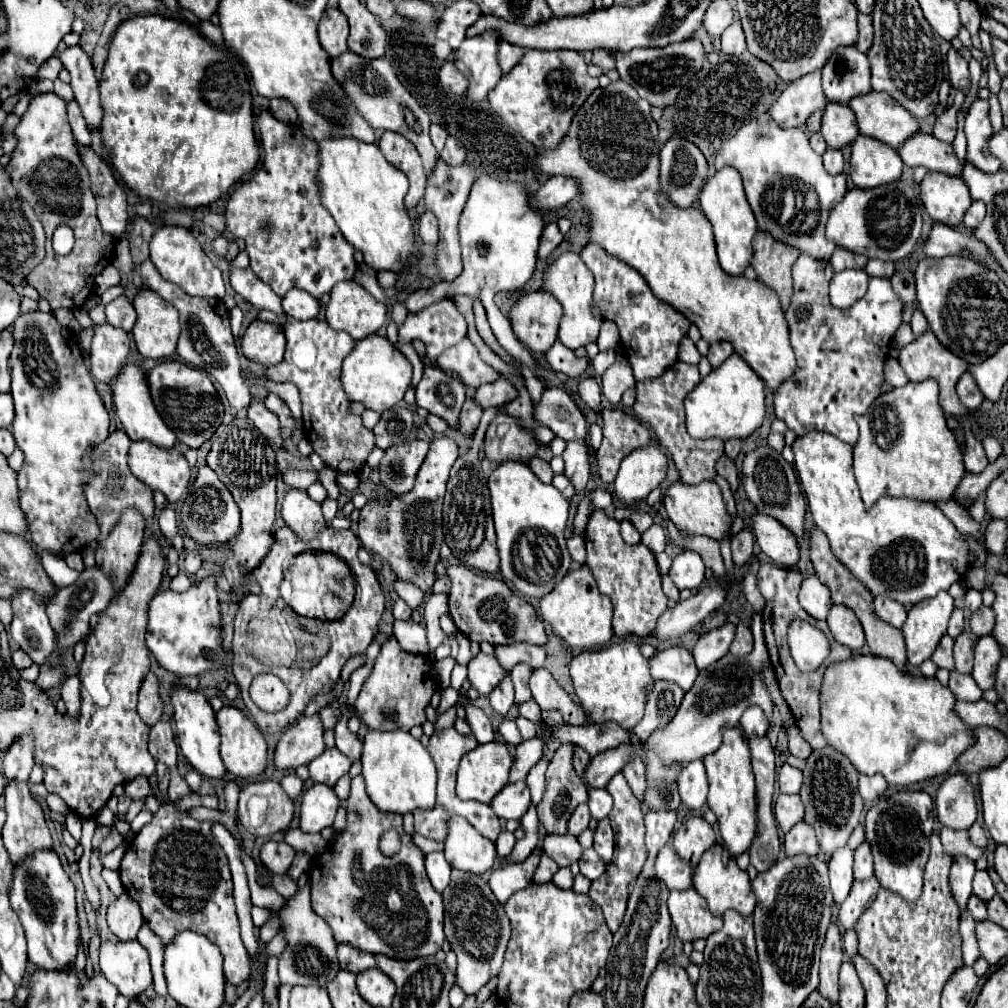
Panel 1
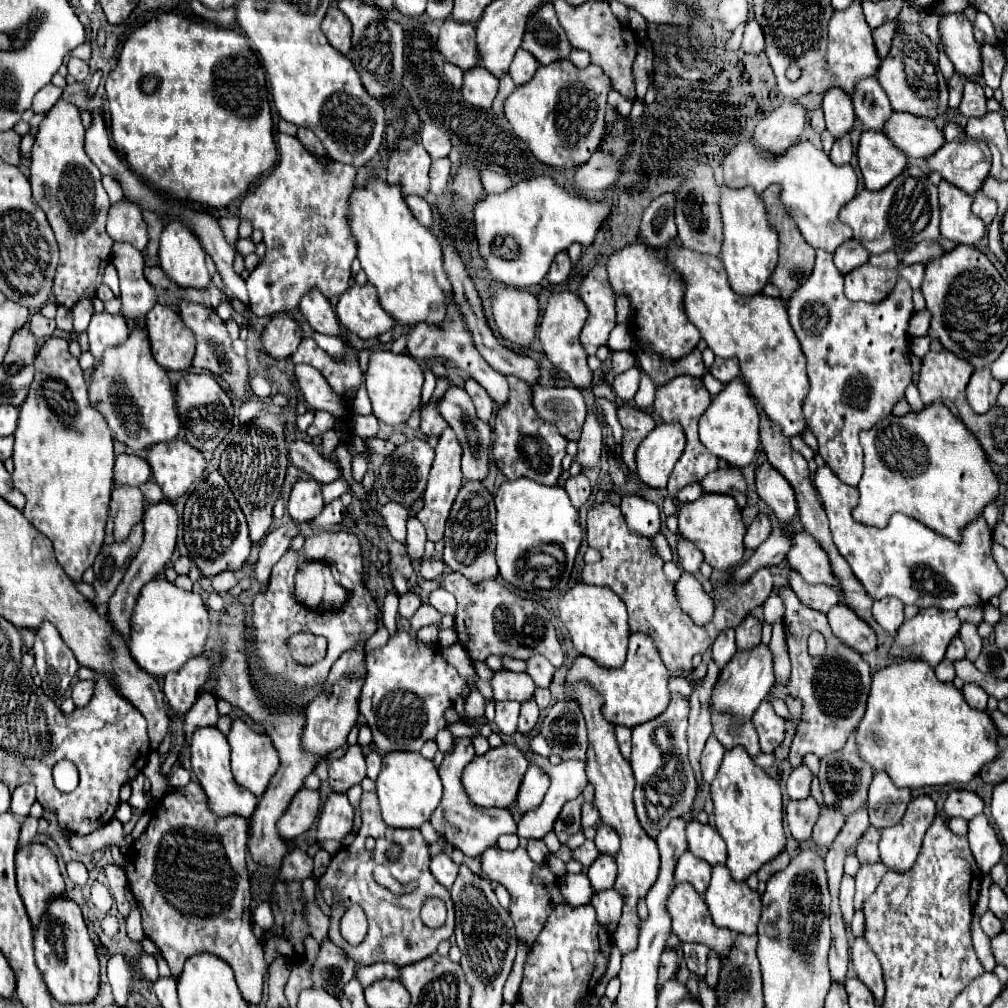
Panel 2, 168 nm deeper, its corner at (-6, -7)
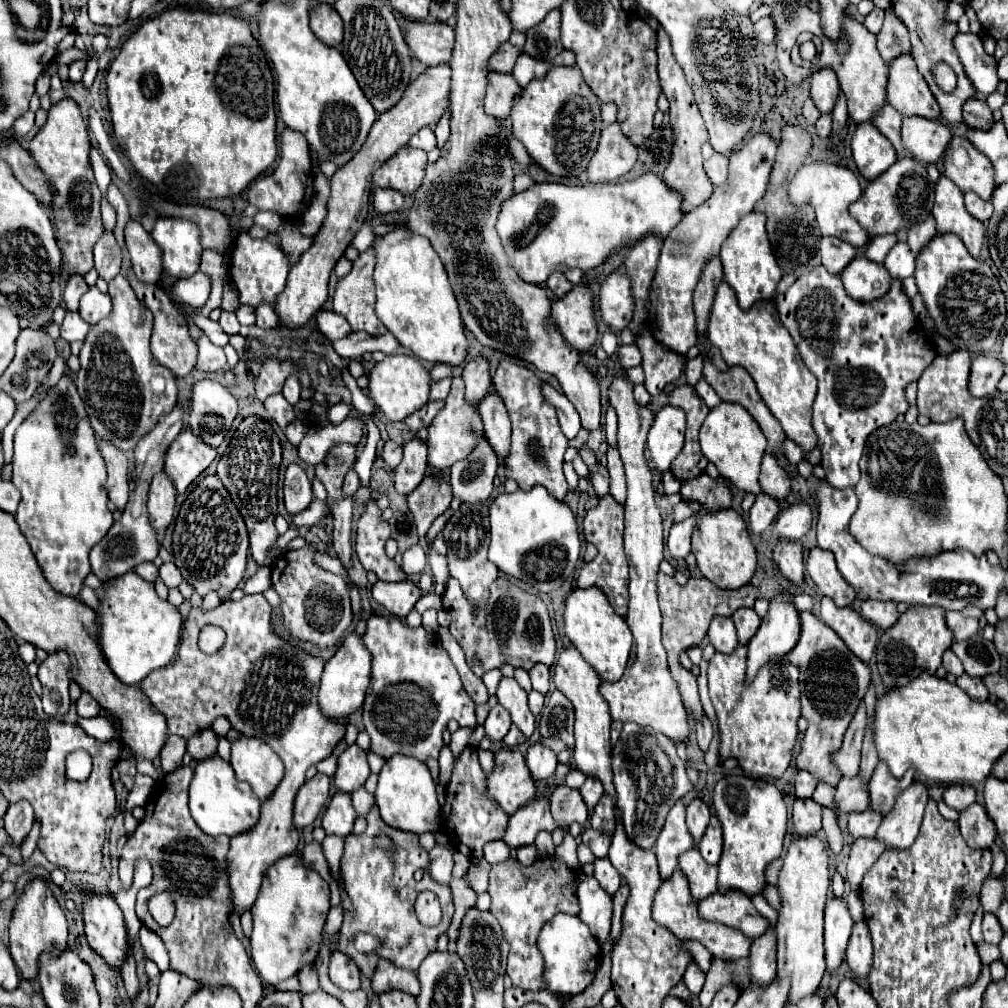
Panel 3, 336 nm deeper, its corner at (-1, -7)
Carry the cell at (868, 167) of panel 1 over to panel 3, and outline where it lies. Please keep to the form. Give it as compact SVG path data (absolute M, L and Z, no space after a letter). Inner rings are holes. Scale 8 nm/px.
M861 122L851 138L853 160L857 170L867 180L879 178L897 162L897 152L889 140L879 136L879 130L871 122Z

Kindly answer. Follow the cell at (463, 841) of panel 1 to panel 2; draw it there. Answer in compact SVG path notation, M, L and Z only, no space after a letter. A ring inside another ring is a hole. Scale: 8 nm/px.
M496 846L488 848L482 854L482 872L492 882L506 886L506 890L510 892L508 912L516 926L516 938L522 940L526 944L526 948L532 948L532 944L538 938L542 926L546 924L546 918L550 916L552 908L556 908L558 904L566 904L566 900L560 896L560 890L558 890L560 878L556 878L556 874L548 868L548 864L532 862L526 848L516 848L512 852L500 850Z

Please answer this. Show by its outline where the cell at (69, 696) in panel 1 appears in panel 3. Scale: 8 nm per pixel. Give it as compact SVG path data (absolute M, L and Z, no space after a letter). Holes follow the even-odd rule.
M83 690L79 700L77 700L77 714L81 718L93 718L93 716L101 714L101 706L95 702L95 698L89 692Z

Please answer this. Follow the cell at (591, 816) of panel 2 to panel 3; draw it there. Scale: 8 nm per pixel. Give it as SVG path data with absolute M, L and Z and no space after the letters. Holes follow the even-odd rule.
M585 780L583 788L579 788L579 792L581 792L583 802L587 804L587 808L593 810L595 804L599 802L599 798L603 796L603 786L597 780Z

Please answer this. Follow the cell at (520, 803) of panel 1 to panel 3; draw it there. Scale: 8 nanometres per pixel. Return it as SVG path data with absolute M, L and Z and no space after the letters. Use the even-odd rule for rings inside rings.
M533 744L529 748L525 760L527 760L527 768L529 768L533 780L537 780L537 782L551 778L555 768L557 768L557 764L559 764L555 752L543 748L541 744Z

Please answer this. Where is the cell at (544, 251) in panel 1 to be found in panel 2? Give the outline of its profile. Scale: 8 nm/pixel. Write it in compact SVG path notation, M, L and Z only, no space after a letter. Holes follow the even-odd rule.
M560 252L556 258L554 258L554 262L552 262L552 266L550 266L550 272L548 272L548 282L550 284L562 284L566 278L568 278L568 274L572 272L572 264L570 264L570 258L568 258L568 254L566 252Z

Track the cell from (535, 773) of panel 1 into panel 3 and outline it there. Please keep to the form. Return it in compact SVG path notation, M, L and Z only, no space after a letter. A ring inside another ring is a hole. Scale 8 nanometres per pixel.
M539 832L537 840L535 840L535 846L539 850L539 856L553 856L555 854L551 832Z

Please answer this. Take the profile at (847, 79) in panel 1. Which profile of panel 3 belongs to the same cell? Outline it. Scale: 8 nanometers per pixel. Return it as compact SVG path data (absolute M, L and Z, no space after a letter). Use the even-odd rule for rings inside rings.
M883 104L879 108L879 112L871 118L871 124L875 124L875 128L887 138L891 140L891 144L895 146L899 156L909 156L909 152L901 146L899 140L899 128L901 128L901 114L895 112L895 108L891 108L889 104Z

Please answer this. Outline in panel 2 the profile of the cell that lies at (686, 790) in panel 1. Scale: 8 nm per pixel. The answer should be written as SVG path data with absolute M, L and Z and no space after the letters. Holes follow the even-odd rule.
M710 736L708 742L706 742L706 748L702 752L702 758L700 758L700 768L702 768L702 778L704 782L712 782L720 764L722 764L722 758L724 758L724 746L714 738Z

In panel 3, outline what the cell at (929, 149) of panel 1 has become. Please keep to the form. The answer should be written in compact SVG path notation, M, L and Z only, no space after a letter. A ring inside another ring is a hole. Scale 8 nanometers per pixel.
M959 136L951 138L951 142L943 154L943 176L953 180L963 192L975 192L983 200L989 200L991 192L995 188L993 168L991 168L991 162L987 160L987 156L983 152L979 152L967 138L959 138Z

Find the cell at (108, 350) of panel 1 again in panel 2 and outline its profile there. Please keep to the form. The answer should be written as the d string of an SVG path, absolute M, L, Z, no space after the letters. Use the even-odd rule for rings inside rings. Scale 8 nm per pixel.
M106 310L102 312L94 312L92 320L88 324L88 340L90 340L90 352L96 360L102 358L102 352L108 346L116 346L122 344L128 338L128 324L124 320L124 316L118 314L110 314Z

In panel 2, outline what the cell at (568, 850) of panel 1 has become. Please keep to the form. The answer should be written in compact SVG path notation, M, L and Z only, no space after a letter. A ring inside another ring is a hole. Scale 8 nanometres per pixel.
M586 840L578 850L574 850L574 860L582 862L582 866L590 866L600 856L594 840Z

